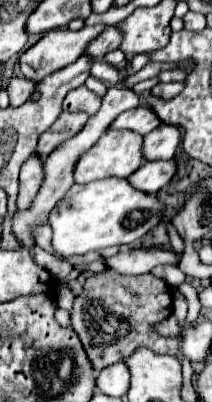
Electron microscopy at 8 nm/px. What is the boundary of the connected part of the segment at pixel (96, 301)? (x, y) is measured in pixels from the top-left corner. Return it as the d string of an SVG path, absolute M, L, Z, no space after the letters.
M106 268L100 274L90 274L82 292L74 298L70 320L78 332L86 354L94 364L94 370L104 370L116 362L126 360L136 348L150 348L160 354L178 354L180 336L160 336L154 326L172 314L172 290L170 286L152 276L126 276L114 268Z

